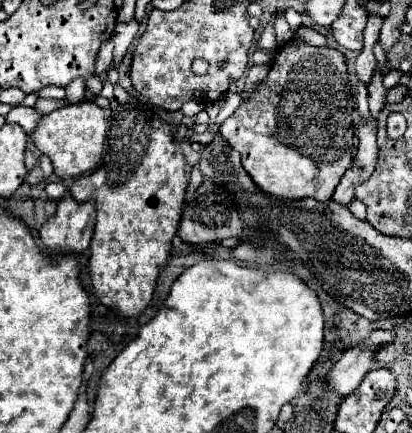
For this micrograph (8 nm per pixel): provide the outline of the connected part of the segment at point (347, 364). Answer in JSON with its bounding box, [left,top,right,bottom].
[327,329,395,397]

